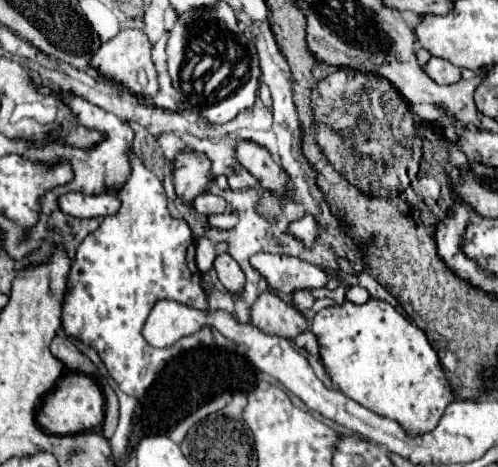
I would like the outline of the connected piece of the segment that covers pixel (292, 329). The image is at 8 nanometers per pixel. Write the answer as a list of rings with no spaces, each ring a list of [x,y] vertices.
[[[264,291],[254,301],[250,307],[250,321],[264,333],[286,339],[294,339],[310,327],[306,317],[294,305],[284,303],[270,291]]]

